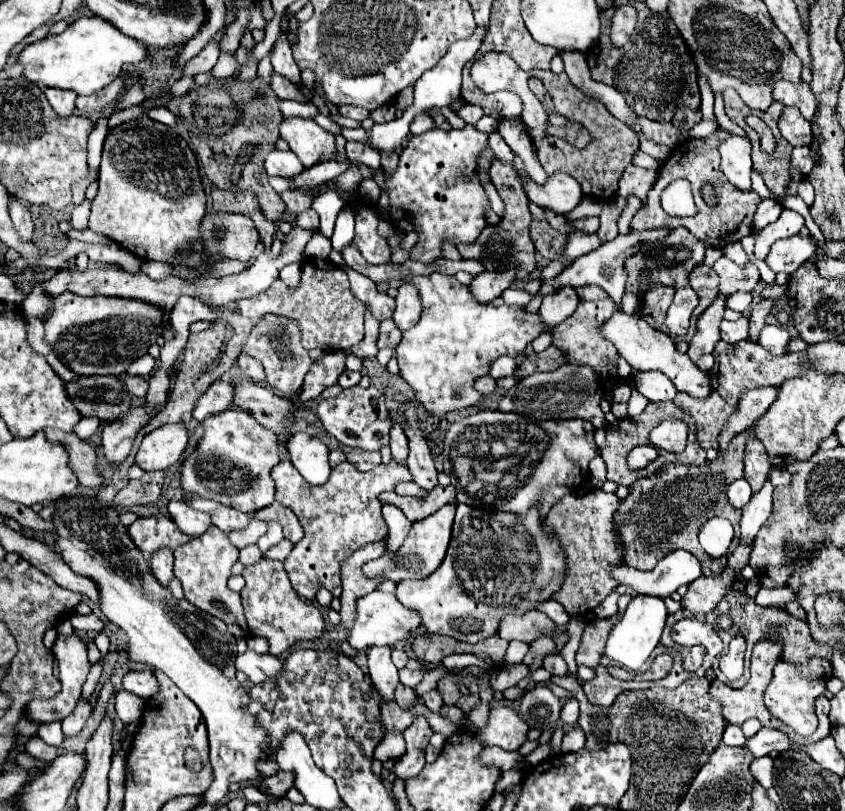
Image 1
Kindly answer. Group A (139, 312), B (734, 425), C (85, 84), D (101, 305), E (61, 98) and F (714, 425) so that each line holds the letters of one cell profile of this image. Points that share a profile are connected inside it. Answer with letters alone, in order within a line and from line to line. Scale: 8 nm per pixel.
A D
B
C
E
F

